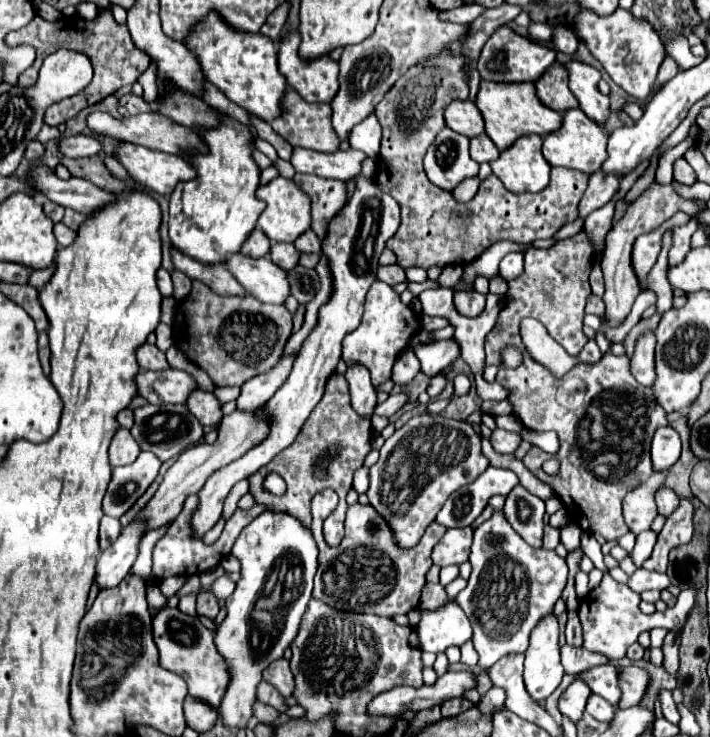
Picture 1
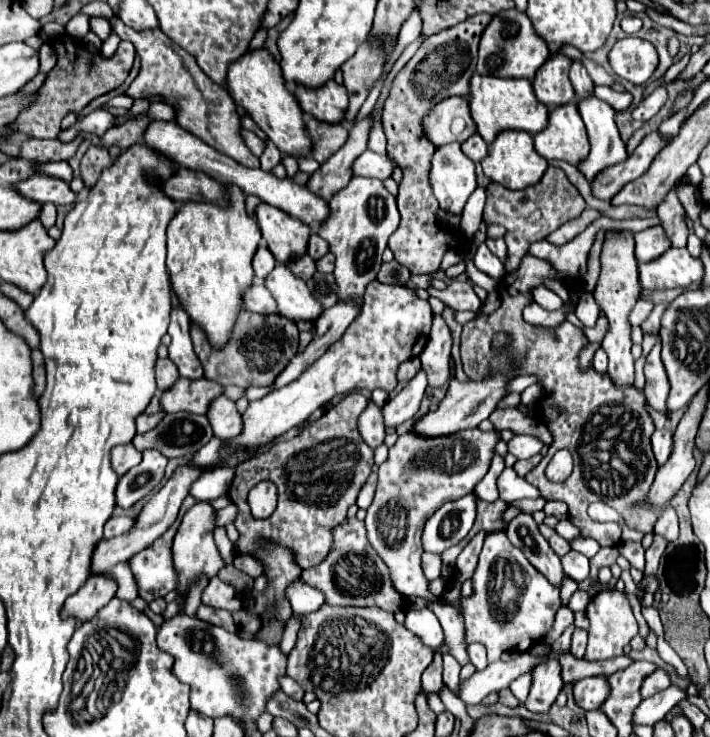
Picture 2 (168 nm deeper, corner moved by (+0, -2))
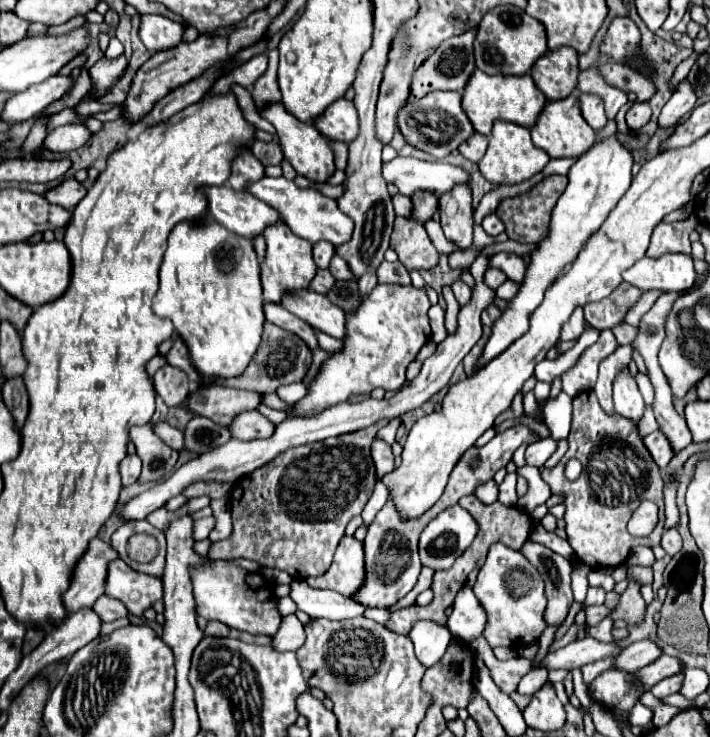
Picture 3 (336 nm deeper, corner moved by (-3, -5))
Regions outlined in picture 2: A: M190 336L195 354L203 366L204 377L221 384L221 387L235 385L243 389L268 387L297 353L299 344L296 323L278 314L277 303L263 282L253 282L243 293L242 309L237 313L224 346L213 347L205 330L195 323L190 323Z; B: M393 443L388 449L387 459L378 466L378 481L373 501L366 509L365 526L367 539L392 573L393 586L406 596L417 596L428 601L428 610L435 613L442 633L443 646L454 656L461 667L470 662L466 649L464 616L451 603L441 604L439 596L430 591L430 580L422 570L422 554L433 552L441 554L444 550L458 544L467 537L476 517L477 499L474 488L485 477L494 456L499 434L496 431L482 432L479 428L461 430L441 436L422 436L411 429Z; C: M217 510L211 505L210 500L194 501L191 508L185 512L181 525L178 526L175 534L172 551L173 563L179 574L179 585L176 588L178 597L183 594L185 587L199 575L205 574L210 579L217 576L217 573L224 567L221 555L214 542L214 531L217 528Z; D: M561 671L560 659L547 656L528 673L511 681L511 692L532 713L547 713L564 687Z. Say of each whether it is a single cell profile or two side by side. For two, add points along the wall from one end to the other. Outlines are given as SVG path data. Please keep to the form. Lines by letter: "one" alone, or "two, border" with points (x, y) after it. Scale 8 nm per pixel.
A: two, border (242, 309), (261, 313), (277, 313)
B: two, border (473, 493), (470, 492), (447, 501), (424, 524), (421, 534), (421, 546), (424, 551)
C: one
D: two, border (529, 672), (531, 683), (524, 702)

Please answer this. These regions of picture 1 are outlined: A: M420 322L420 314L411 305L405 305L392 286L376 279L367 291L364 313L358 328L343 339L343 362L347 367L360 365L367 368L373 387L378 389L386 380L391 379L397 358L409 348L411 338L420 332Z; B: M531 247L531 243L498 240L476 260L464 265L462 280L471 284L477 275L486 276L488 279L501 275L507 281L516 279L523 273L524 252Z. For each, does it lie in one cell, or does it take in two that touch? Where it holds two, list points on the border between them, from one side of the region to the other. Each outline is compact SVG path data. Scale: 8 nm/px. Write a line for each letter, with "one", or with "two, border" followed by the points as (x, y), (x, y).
A: one
B: two, border (523, 254), (520, 252), (508, 253), (498, 263), (499, 274)

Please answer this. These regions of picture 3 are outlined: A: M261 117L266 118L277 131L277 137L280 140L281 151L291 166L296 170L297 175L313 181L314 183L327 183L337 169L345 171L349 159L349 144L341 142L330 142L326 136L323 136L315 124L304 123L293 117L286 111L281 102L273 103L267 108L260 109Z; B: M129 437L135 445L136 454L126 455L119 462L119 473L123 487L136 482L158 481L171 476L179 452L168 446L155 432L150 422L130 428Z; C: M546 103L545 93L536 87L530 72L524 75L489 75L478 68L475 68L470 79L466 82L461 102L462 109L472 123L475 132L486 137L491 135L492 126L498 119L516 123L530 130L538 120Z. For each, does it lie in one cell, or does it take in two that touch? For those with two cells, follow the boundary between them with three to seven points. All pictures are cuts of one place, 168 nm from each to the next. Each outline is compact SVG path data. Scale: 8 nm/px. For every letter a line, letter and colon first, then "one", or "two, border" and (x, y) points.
A: two, border (331, 142), (330, 146), (334, 165), (337, 168)
B: two, border (136, 453), (141, 460), (139, 480)
C: one

